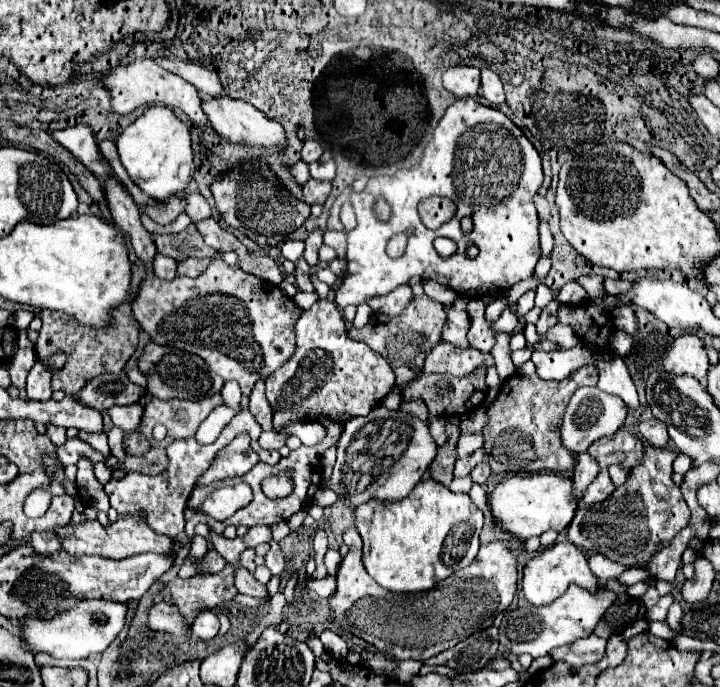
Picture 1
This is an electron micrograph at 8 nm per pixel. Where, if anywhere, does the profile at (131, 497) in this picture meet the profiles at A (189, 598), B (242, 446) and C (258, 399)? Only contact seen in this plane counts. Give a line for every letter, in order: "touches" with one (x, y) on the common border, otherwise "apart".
A: apart
B: touches (219, 451)
C: touches (255, 419)

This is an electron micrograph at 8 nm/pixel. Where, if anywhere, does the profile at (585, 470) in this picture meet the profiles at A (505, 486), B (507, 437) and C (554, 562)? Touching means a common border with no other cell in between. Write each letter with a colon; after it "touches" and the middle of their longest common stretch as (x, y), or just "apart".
A: touches (572, 490)
B: touches (576, 462)
C: apart

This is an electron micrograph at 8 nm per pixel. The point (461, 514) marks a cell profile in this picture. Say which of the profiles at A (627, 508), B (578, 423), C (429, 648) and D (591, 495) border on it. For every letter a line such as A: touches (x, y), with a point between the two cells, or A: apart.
A: apart
B: apart
C: touches (404, 592)
D: apart

